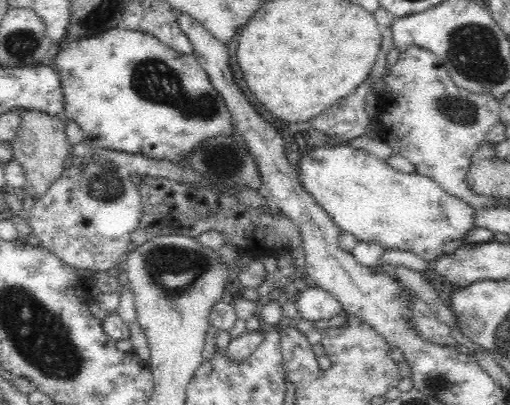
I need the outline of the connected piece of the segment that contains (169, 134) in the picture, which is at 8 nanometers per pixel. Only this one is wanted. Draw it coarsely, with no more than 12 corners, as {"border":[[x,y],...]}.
{"border":[[119,27],[50,56],[84,142],[177,162],[236,131],[193,53]]}

